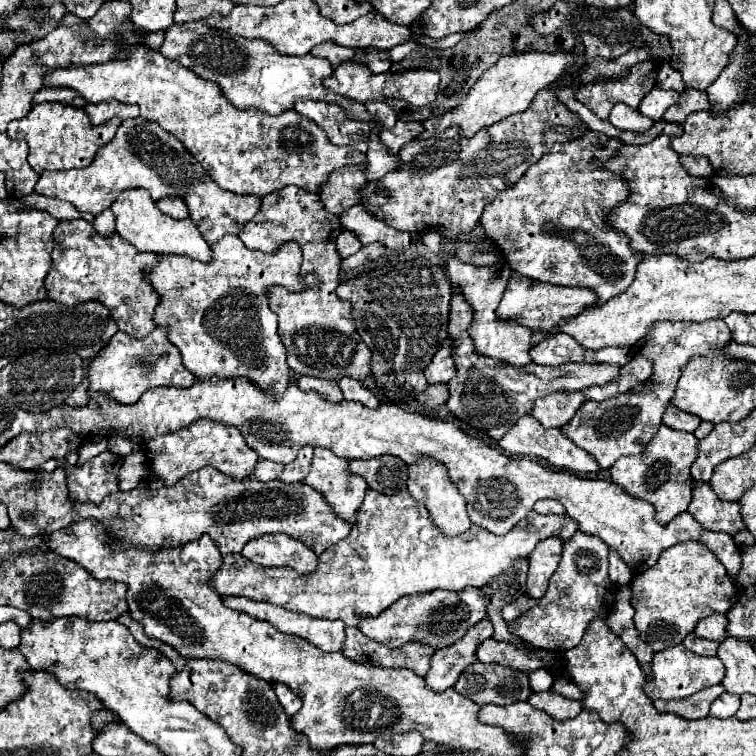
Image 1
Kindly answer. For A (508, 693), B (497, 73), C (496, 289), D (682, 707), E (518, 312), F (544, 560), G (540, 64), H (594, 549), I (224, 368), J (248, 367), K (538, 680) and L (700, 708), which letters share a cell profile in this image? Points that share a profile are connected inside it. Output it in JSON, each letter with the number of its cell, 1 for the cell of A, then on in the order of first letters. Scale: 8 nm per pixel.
{"A":1,"B":2,"C":3,"D":4,"E":5,"F":6,"G":2,"H":7,"I":8,"J":8,"K":9,"L":4}

